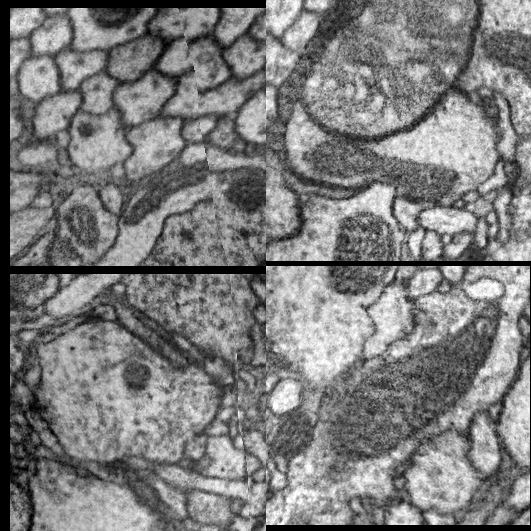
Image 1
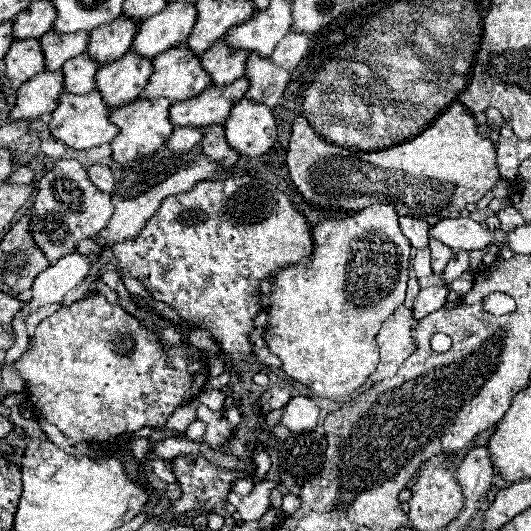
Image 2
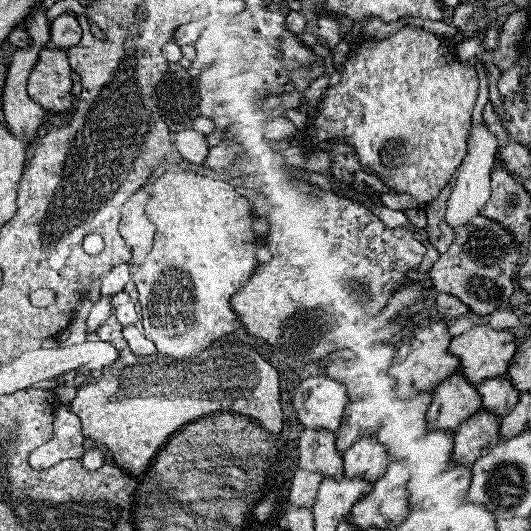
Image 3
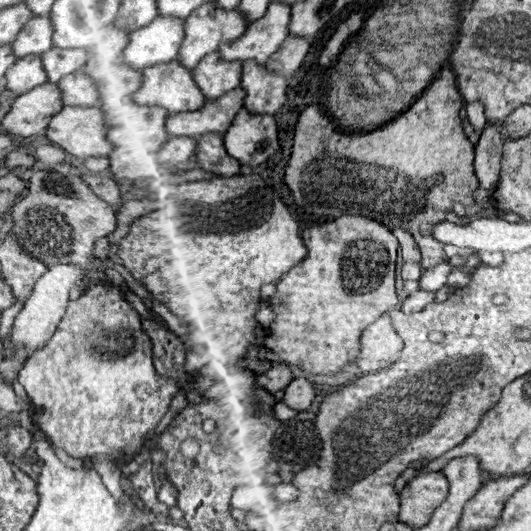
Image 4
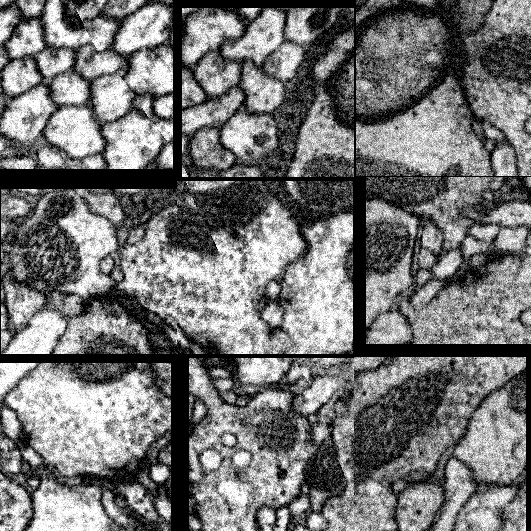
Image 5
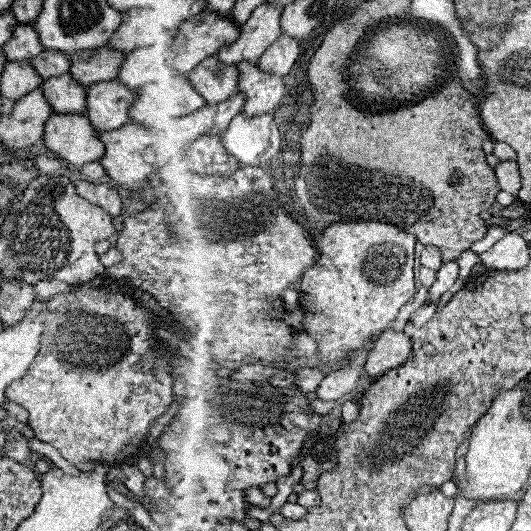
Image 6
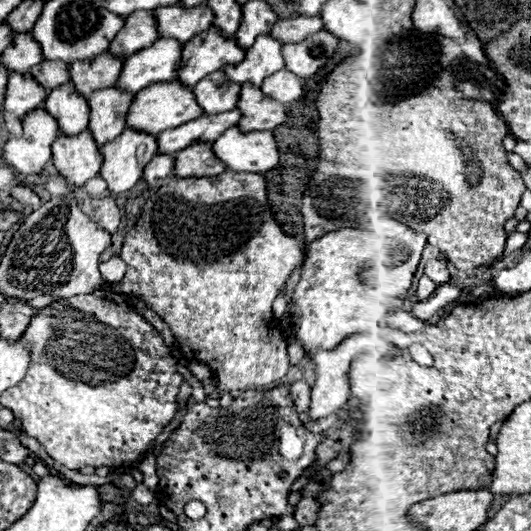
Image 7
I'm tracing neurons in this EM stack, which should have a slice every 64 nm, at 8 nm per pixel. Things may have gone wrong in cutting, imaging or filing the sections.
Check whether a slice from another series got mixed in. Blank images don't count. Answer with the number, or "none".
none

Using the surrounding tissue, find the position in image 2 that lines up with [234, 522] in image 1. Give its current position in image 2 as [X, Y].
[226, 494]

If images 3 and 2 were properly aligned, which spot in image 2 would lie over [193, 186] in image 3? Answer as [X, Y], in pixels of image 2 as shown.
[317, 371]

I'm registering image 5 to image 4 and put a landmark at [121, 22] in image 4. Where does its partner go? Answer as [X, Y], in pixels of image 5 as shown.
[114, 5]

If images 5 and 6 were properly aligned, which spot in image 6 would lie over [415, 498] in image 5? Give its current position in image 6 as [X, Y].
[426, 504]

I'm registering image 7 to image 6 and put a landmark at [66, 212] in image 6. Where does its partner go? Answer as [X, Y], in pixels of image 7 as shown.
[74, 230]

